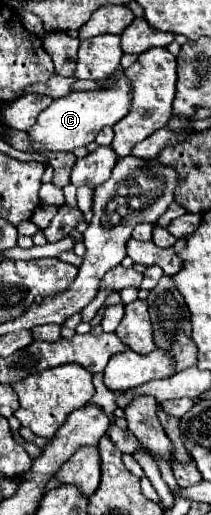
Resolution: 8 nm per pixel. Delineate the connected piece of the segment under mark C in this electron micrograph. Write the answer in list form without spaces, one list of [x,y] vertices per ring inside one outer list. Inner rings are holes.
[[[116,70],[112,78],[116,78],[118,82],[110,88],[92,92],[72,92],[64,98],[54,100],[46,110],[42,110],[36,118],[36,124],[28,130],[28,142],[32,150],[72,152],[74,148],[88,146],[90,142],[94,142],[96,134],[104,126],[114,126],[118,120],[122,120],[128,114],[130,106],[130,86],[122,70]]]

